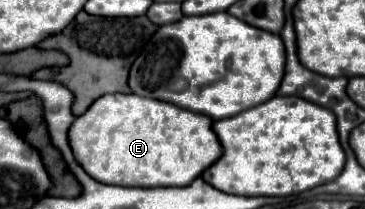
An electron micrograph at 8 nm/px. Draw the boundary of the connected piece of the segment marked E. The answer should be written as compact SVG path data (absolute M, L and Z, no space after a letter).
M105 94L71 124L69 146L81 168L103 184L143 188L187 186L221 156L221 146L211 124L211 118L205 118L203 114L189 114L179 106L169 106L167 102L157 102L153 98L137 98L135 94Z

